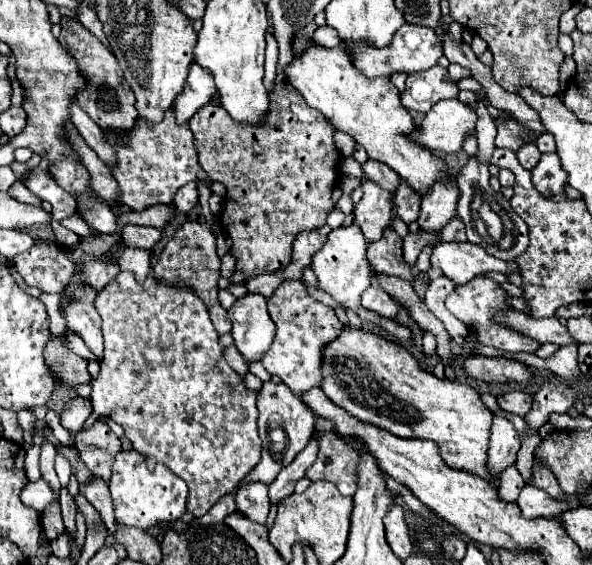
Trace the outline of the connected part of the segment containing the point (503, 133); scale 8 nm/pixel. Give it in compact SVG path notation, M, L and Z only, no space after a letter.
M508 120L508 122L500 122L498 124L498 134L496 134L496 140L494 140L494 144L498 146L498 148L508 148L508 150L518 150L524 142L518 138L518 134L528 134L530 130L522 130L520 126L518 126L518 122L512 122L512 120Z

